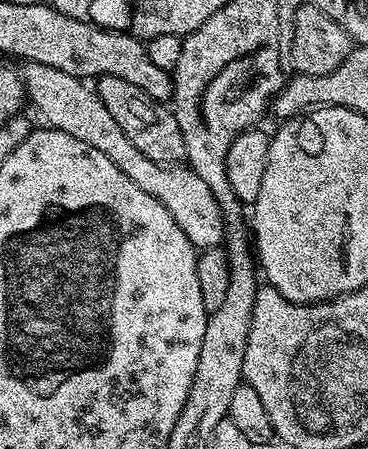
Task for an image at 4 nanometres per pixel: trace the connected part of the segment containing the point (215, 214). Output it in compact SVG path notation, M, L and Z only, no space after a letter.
M24 62L22 66L24 93L27 101L45 118L47 125L58 132L66 132L66 136L74 136L74 140L82 140L82 144L90 144L90 148L98 148L102 156L110 156L114 168L122 172L122 176L134 180L142 192L150 192L154 200L158 200L174 216L174 224L186 232L186 240L203 252L212 247L219 247L224 241L224 217L220 211L218 200L214 200L214 192L203 180L184 164L165 164L150 160L150 156L142 156L130 140L126 140L126 132L118 128L114 116L106 109L106 104L96 95L95 89L85 79L70 76L70 72L62 72L59 68L50 68L50 64Z

